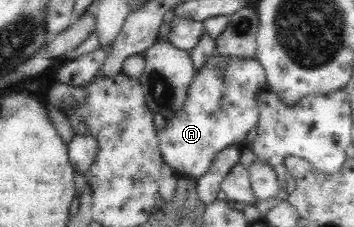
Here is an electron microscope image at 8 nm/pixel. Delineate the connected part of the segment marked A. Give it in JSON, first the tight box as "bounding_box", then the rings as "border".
{"bounding_box":[156,50,268,179],"border":[[[217,50],[210,56],[206,66],[202,66],[198,72],[194,72],[191,86],[188,92],[184,108],[178,110],[172,118],[166,118],[166,125],[156,132],[158,149],[162,153],[162,159],[179,174],[197,179],[207,170],[216,154],[226,147],[237,149],[240,144],[246,145],[246,134],[252,128],[257,128],[259,110],[258,94],[267,87],[268,81],[265,70],[260,61],[255,57],[238,58],[237,56],[219,56]]]}

